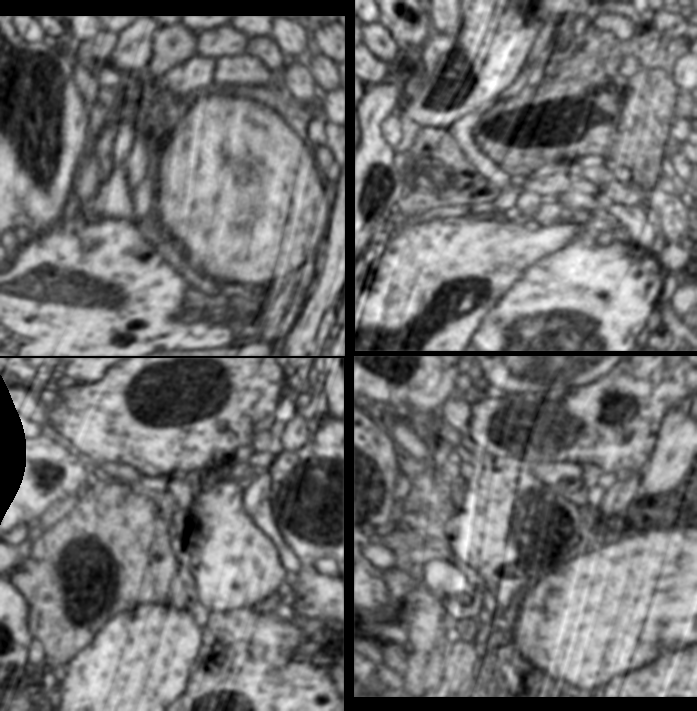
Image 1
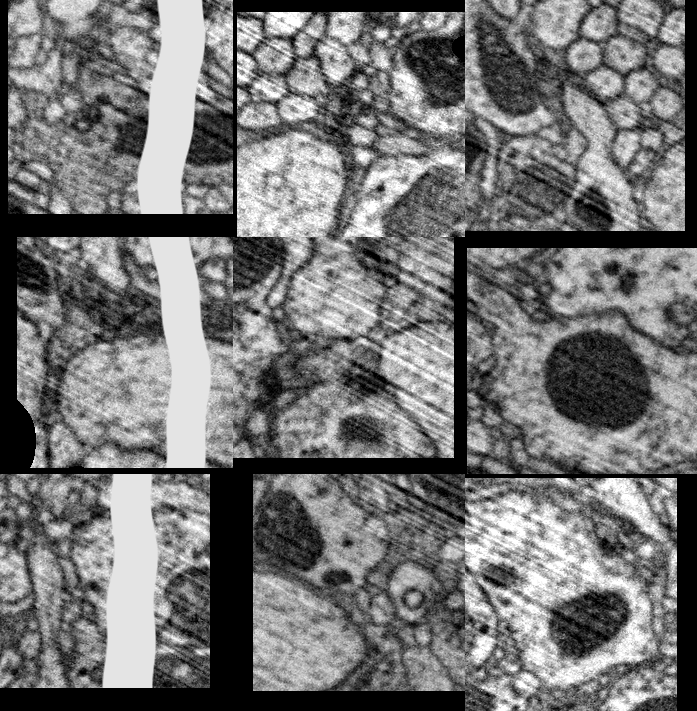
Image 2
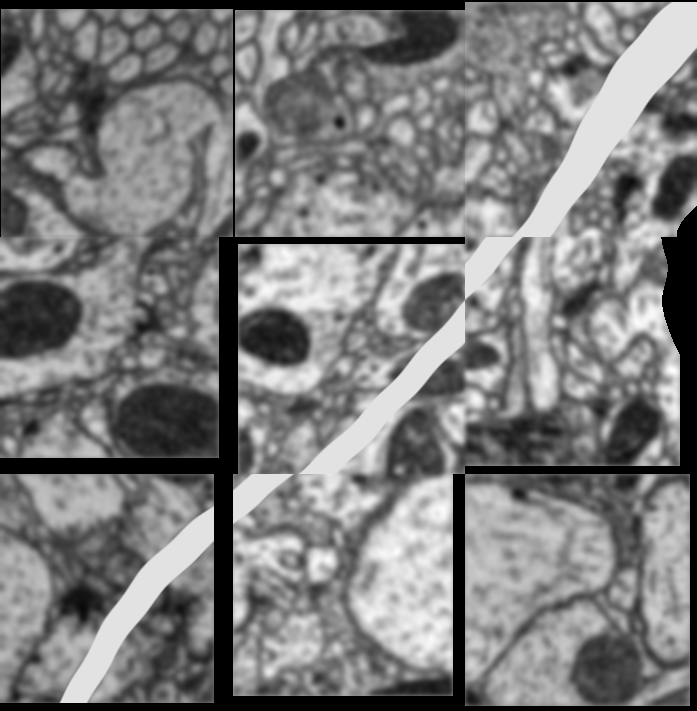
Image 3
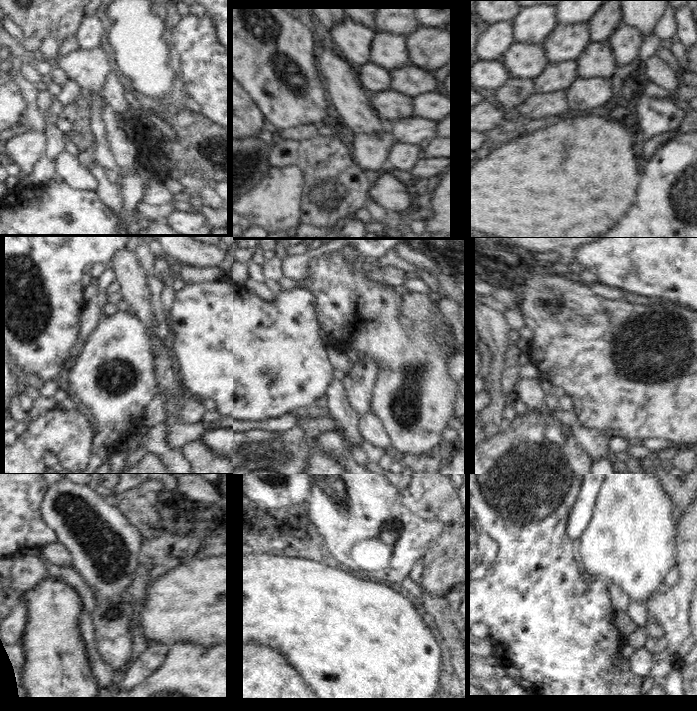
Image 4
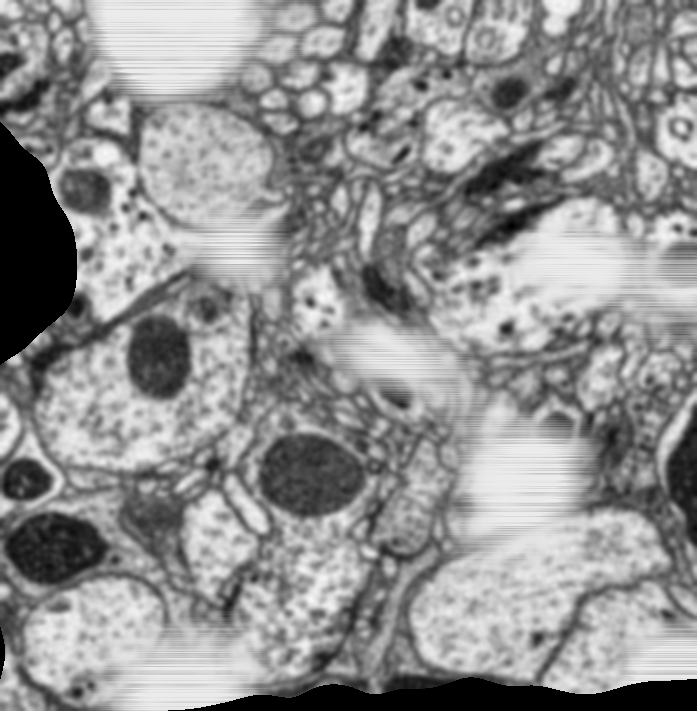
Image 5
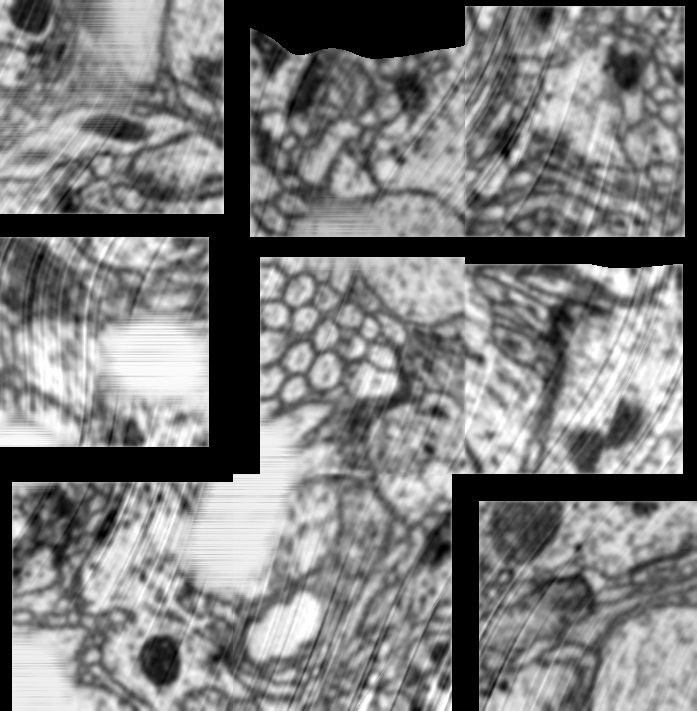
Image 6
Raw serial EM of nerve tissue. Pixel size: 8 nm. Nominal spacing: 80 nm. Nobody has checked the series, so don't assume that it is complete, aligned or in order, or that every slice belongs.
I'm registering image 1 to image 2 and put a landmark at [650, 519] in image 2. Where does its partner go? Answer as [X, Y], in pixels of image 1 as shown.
[321, 290]

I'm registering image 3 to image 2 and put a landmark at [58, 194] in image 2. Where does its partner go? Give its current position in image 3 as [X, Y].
[533, 80]

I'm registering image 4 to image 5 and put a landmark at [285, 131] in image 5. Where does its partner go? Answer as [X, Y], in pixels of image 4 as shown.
[425, 174]

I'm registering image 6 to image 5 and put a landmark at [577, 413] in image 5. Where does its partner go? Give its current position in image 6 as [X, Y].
[23, 39]

